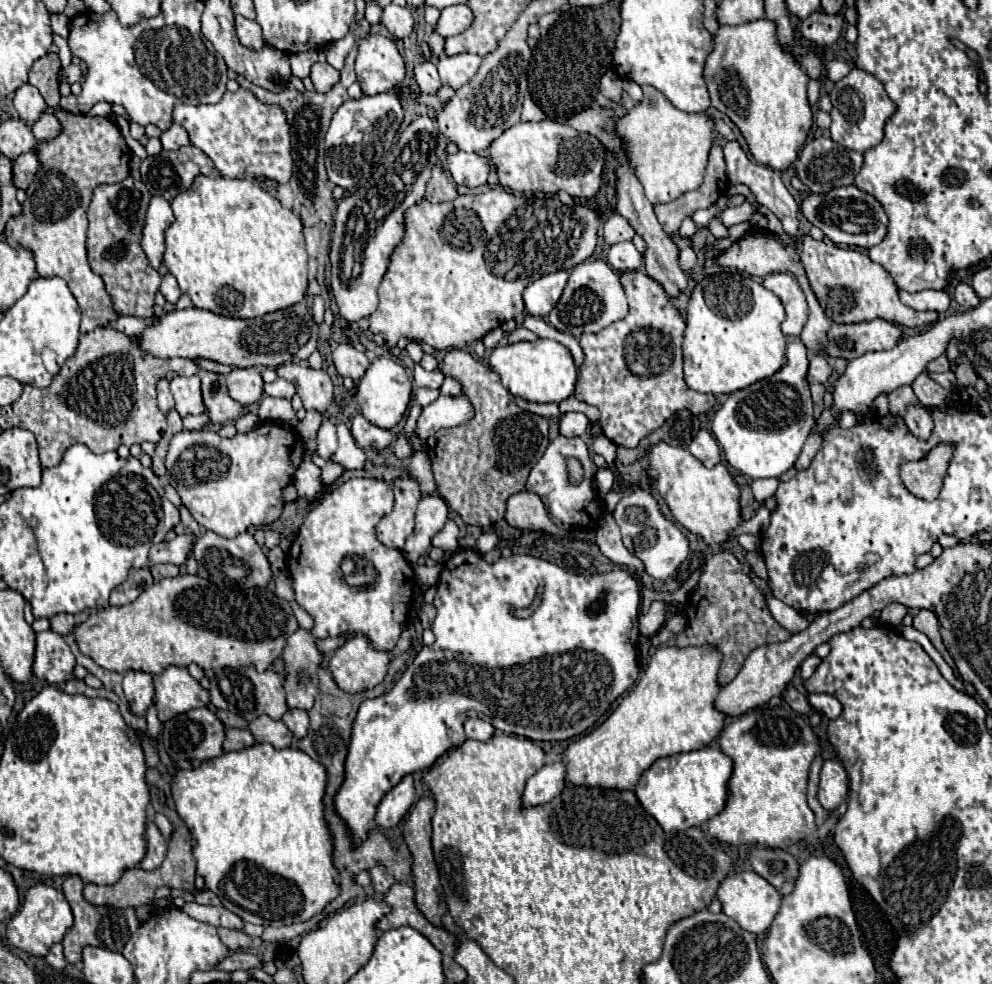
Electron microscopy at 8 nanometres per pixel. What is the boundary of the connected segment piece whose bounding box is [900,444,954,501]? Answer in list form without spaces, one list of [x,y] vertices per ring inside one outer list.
[[[940,444],[928,452],[932,455],[926,455],[920,461],[904,463],[900,467],[900,477],[904,481],[904,487],[912,495],[916,495],[924,501],[936,499],[953,452],[954,446]]]

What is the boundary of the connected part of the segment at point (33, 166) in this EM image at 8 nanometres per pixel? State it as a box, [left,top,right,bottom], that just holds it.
[12,151,38,189]

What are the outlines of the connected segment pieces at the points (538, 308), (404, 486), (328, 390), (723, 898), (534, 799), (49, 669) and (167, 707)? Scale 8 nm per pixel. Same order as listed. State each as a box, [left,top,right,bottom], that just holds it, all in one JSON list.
[[524,271,568,317],[376,479,420,549],[276,361,334,413],[716,871,782,935],[520,761,564,809],[32,631,76,684],[154,667,210,723]]

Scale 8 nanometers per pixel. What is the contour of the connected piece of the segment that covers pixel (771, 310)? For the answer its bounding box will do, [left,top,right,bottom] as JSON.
[684,271,786,393]

